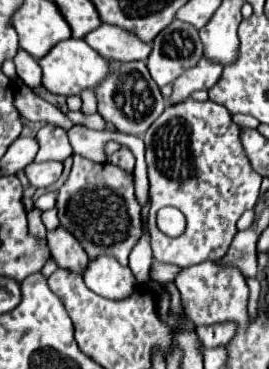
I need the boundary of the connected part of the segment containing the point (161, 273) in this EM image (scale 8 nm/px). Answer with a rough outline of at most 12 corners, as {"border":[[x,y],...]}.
{"border":[[154,262],[152,278],[166,284],[176,280],[176,264]]}

